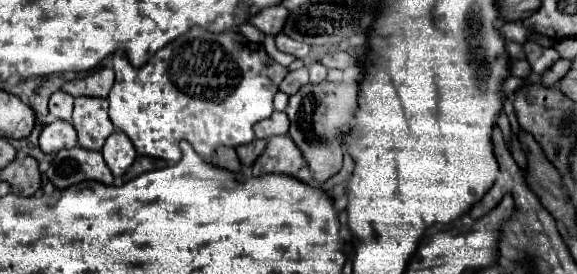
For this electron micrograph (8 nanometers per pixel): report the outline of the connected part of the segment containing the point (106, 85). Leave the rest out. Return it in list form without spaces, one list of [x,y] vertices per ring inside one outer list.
[[[102,67],[96,73],[84,77],[84,79],[74,79],[74,81],[64,83],[62,91],[70,93],[72,97],[80,97],[80,95],[108,97],[108,93],[112,89],[112,83],[114,83],[114,71],[108,69],[108,67]]]

